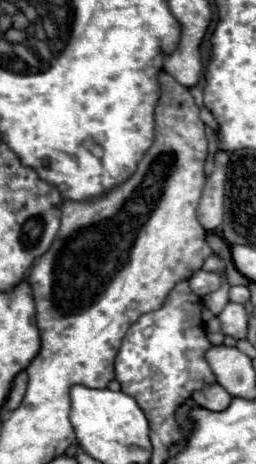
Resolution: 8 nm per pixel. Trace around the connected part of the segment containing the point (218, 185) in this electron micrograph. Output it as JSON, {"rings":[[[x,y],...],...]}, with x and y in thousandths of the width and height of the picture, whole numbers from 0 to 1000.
{"rings":[[[852,323],[836,332],[836,371],[820,375],[789,431],[773,440],[773,474],[805,496],[844,496],[875,470],[875,384],[883,384],[891,328]]]}

